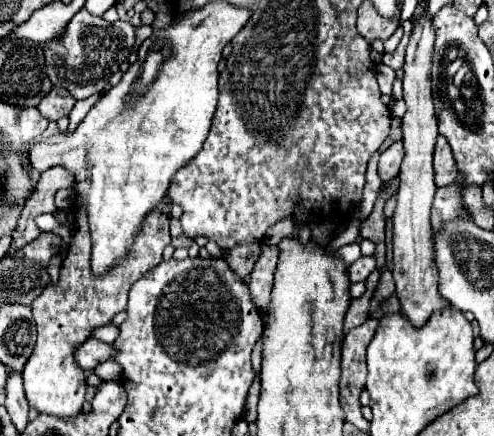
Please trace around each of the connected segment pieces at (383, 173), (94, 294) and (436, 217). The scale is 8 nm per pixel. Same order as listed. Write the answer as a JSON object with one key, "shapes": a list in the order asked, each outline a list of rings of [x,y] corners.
{"shapes":[[[[397,140],[393,142],[379,158],[379,178],[383,182],[389,182],[399,174],[399,166],[403,160],[403,142]]],[[[75,196],[71,208],[75,214],[75,234],[67,248],[67,256],[61,264],[59,282],[47,284],[31,304],[31,312],[37,322],[37,344],[23,370],[25,394],[29,406],[33,406],[39,414],[45,412],[61,418],[77,416],[85,402],[85,390],[87,390],[85,370],[75,362],[75,350],[91,336],[95,328],[109,324],[115,314],[125,310],[127,294],[133,282],[161,262],[161,254],[165,246],[171,242],[169,218],[161,210],[153,208],[145,216],[141,232],[127,250],[125,260],[115,264],[109,272],[95,276],[91,272],[91,236],[85,218],[85,208],[81,206],[77,208],[77,204],[79,202]]],[[[459,184],[437,188],[433,208],[431,208],[431,224],[433,224],[433,228],[437,230],[437,228],[441,228],[443,222],[455,220],[455,218],[461,218],[461,216],[465,216],[465,208],[463,208]]]]}

